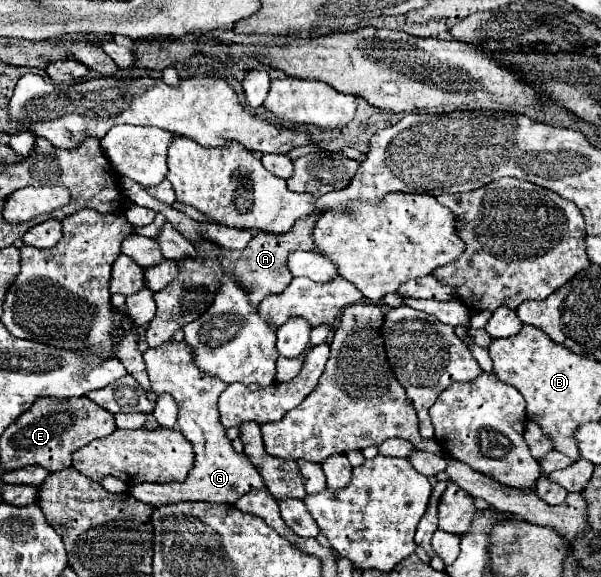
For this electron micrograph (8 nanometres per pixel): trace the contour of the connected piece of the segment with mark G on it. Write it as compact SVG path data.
M166 341L160 347L146 349L144 353L146 371L152 383L154 393L170 393L178 403L178 431L186 435L186 439L194 445L196 461L190 471L186 483L140 483L132 485L130 493L152 507L182 503L182 501L214 501L214 503L230 503L234 505L244 493L252 489L262 489L264 479L252 467L250 459L244 453L236 453L232 449L230 439L226 437L226 429L218 419L218 395L228 387L220 379L210 375L202 375L194 361L190 359L190 349L180 343Z

